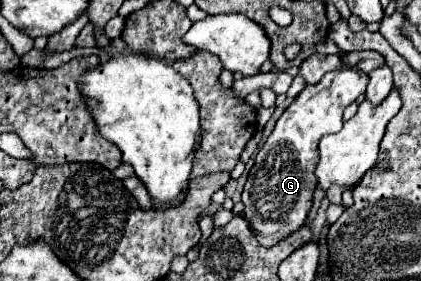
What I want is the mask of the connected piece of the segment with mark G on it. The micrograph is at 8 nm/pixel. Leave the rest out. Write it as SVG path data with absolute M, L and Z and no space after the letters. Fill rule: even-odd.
M341 65L325 73L319 83L307 85L275 123L275 129L255 157L243 189L245 219L261 245L273 245L305 223L317 187L315 167L319 159L319 139L327 133L341 131L343 109L365 93L367 83L367 73L353 65Z

